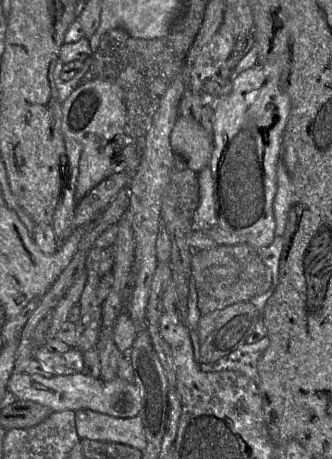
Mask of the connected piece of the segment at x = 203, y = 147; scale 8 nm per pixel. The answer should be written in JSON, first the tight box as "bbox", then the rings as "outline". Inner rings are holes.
{"bbox":[170,115,213,173],"outline":[[[179,115],[170,134],[175,155],[183,158],[196,173],[209,166],[213,152],[213,137],[200,122]]]}

